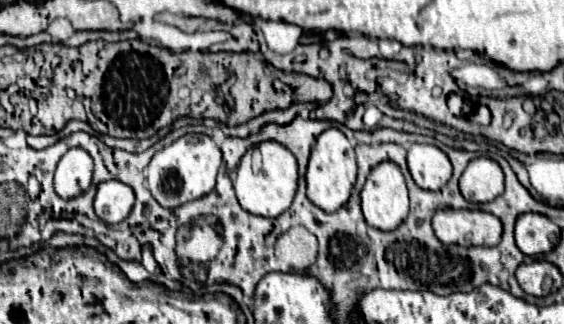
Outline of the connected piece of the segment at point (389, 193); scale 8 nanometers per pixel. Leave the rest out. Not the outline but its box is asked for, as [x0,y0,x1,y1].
[360,162,408,230]

